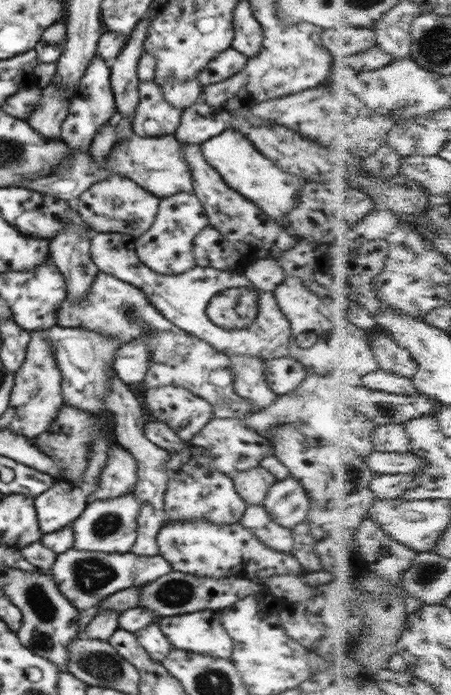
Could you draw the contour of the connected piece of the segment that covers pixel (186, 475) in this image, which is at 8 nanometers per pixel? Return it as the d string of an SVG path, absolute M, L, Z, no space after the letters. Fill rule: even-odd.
M190 449L166 451L170 458L163 464L168 475L168 490L164 492L163 499L168 520L204 518L218 525L239 522L248 504L236 492L231 476L218 471L210 472L210 469L199 465Z

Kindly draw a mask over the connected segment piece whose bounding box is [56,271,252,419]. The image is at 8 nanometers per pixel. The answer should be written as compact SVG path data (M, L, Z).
M99 271L84 300L74 303L67 296L60 303L56 326L71 329L86 327L104 335L114 335L122 345L134 339L142 339L152 351L150 368L142 380L146 390L164 385L184 387L212 405L212 419L244 418L252 413L252 404L234 390L234 371L227 354L218 352L209 342L192 336L166 320L150 304L142 290L108 273Z

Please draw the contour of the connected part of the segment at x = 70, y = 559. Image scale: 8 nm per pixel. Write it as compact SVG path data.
M74 548L57 554L53 568L50 570L60 593L69 600L79 613L78 638L85 638L87 626L96 616L101 600L118 591L131 586L142 586L146 582L154 582L160 576L170 572L170 563L159 554L156 556L140 556L132 552L109 553L102 551L76 550Z

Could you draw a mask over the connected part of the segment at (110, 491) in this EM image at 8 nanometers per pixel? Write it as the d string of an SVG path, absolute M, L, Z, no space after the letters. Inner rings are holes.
M115 445L108 450L108 462L102 470L98 490L92 500L118 498L132 493L138 482L138 463L130 451Z

